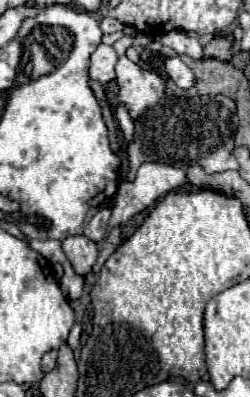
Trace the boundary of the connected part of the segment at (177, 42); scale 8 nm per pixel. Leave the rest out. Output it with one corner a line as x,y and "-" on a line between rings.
173,30
173,32
167,32
167,34
161,34
159,36
159,42
173,48
177,54
187,54
191,58
203,58
203,48
199,44
197,38
189,36
187,32
181,32
181,30

